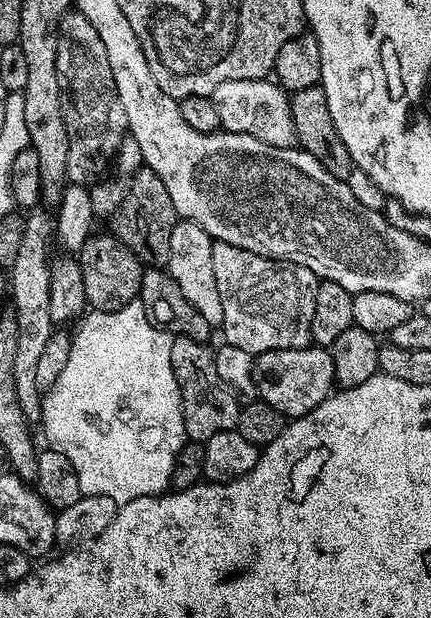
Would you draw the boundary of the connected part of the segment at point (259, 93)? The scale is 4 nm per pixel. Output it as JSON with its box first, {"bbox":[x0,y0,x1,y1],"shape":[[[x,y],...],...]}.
{"bbox":[212,79,298,150],"shape":[[[232,79],[228,83],[220,83],[214,89],[212,100],[216,107],[216,115],[220,115],[220,126],[231,135],[242,135],[247,133],[247,138],[263,145],[269,145],[271,150],[295,148],[298,145],[298,136],[292,123],[290,111],[290,98],[281,85],[270,79],[253,81],[252,79]]]}

